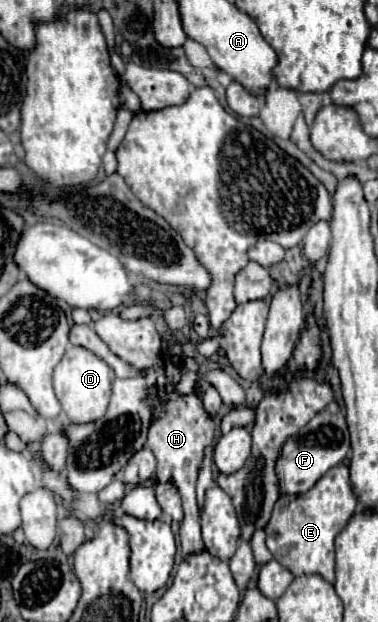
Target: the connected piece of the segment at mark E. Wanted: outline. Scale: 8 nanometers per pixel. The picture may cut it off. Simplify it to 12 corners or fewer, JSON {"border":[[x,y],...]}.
{"border":[[349,467],[281,495],[267,547],[293,575],[335,581],[337,533],[357,509]]}

